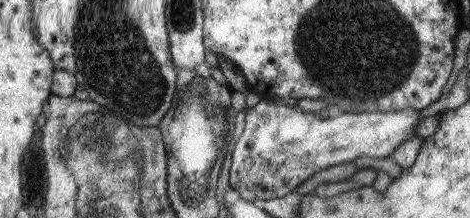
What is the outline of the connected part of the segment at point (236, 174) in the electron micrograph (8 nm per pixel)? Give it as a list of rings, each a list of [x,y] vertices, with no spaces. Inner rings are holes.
[[[260,100],[246,111],[244,133],[232,151],[229,185],[242,196],[243,200],[277,199],[285,197],[292,187],[300,186],[310,175],[324,169],[350,163],[358,157],[388,158],[392,151],[404,141],[412,139],[418,131],[417,125],[422,121],[421,110],[407,107],[400,111],[374,113],[339,113],[332,118],[320,118],[318,114],[306,112],[297,106],[288,107],[275,100]]]

